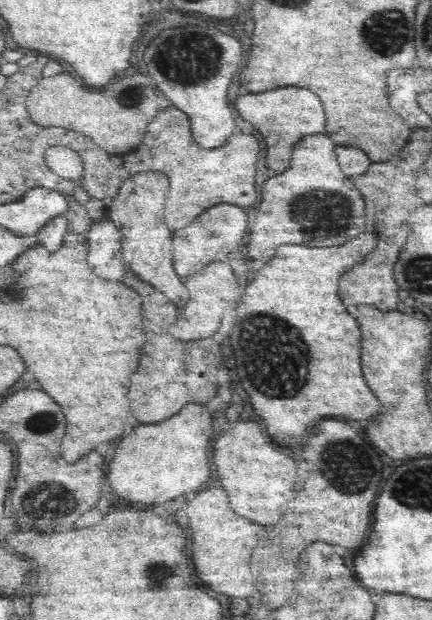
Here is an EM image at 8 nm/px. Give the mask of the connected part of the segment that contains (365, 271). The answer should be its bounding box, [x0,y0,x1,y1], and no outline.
[340,225,408,311]

